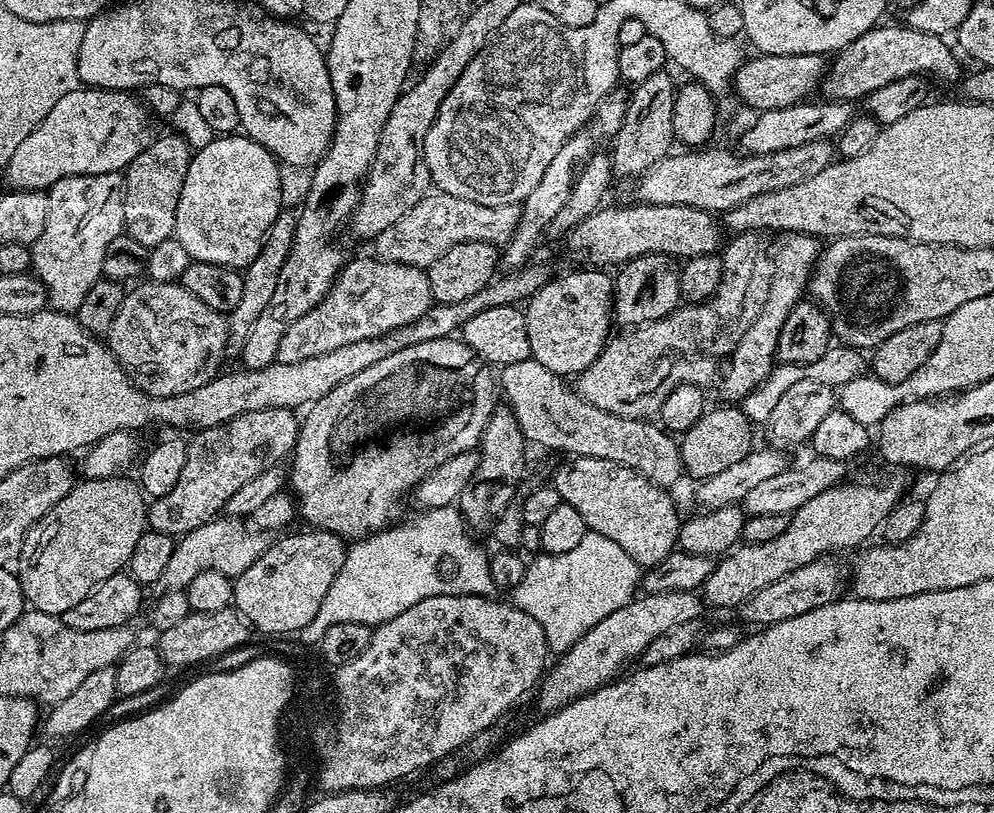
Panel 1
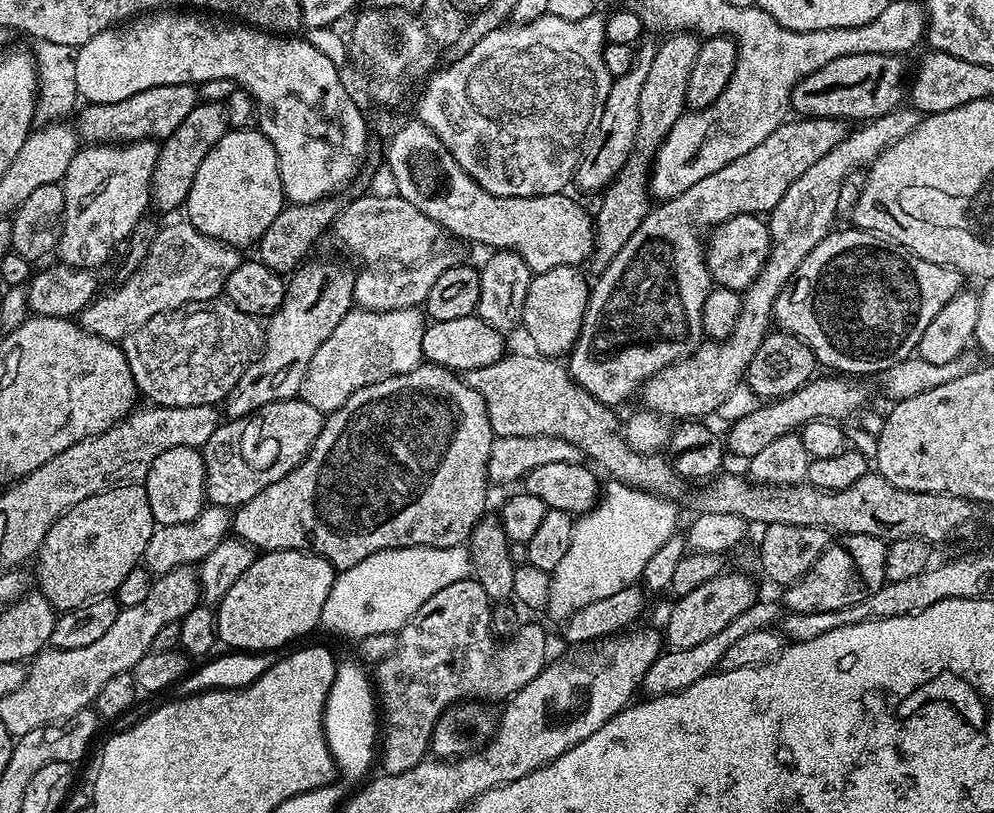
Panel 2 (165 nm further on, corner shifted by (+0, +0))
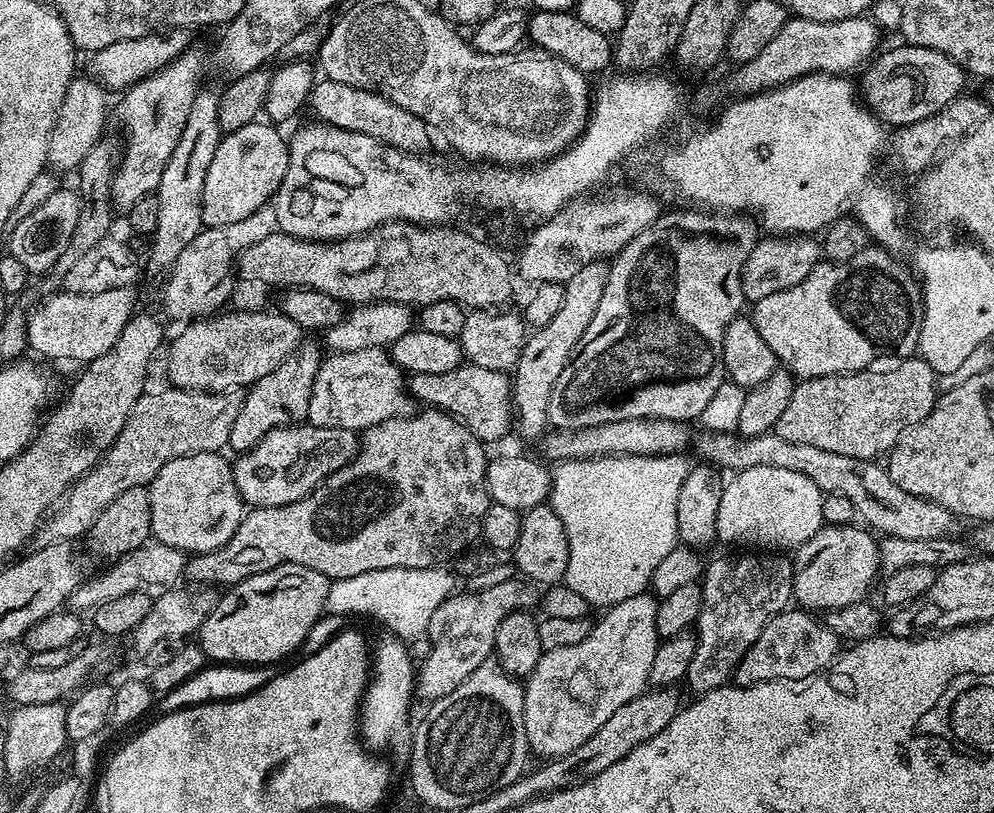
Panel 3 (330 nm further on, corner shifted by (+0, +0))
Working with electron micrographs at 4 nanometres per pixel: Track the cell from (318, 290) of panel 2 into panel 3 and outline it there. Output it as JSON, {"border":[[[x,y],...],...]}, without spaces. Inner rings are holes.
{"border":[[[301,343],[287,360],[270,370],[266,378],[247,389],[228,435],[227,447],[233,448],[233,453],[248,452],[275,428],[286,428],[307,421],[314,378],[322,363],[322,348],[319,343],[316,344]]]}

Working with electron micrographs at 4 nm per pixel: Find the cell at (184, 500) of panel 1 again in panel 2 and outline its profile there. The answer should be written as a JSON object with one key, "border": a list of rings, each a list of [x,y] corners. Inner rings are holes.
{"border":[[[299,398],[270,402],[251,416],[225,419],[210,434],[204,443],[204,469],[206,490],[204,495],[209,505],[235,510],[250,502],[254,494],[262,494],[266,486],[286,478],[308,457],[318,434],[322,430],[325,413],[314,410],[310,402]]]}

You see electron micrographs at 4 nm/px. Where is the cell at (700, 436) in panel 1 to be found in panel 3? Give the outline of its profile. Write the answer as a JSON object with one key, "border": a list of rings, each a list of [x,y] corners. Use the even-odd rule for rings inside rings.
{"border":[[[919,358],[901,360],[897,368],[885,372],[847,372],[841,376],[814,376],[797,383],[782,418],[778,418],[775,432],[786,442],[798,442],[802,446],[818,446],[834,454],[846,454],[850,458],[876,460],[891,452],[906,430],[920,424],[936,405],[938,372]]]}

